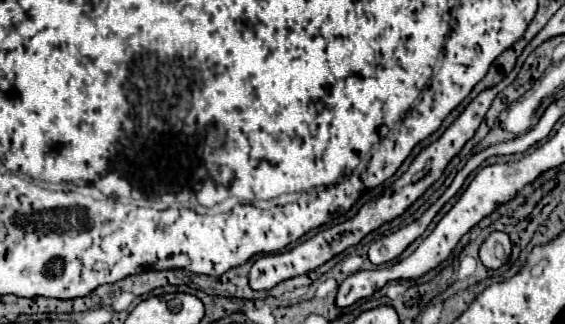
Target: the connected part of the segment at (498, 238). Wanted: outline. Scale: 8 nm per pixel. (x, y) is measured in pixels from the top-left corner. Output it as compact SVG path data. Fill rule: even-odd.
M494 231L480 247L480 261L488 267L488 269L500 269L512 253L512 243L510 237L506 233Z

